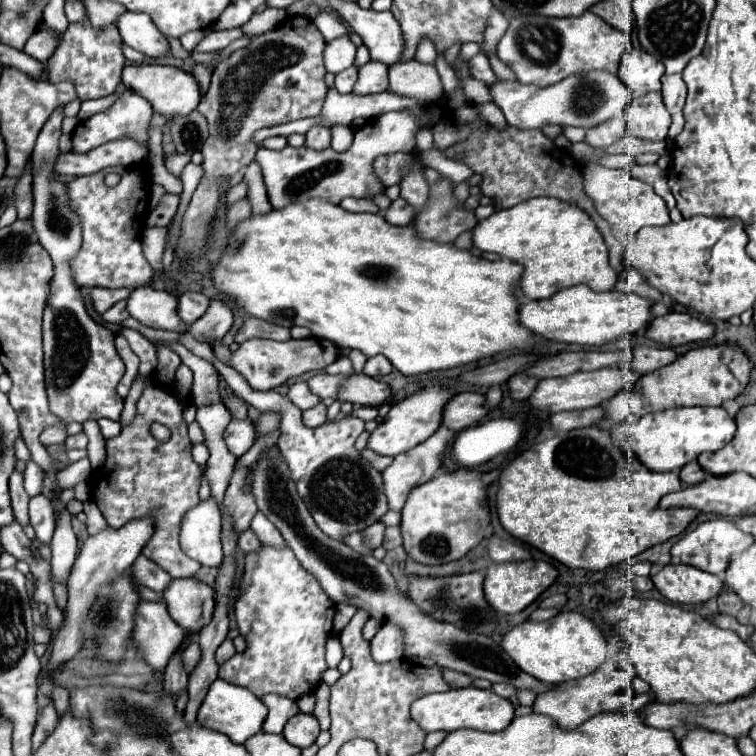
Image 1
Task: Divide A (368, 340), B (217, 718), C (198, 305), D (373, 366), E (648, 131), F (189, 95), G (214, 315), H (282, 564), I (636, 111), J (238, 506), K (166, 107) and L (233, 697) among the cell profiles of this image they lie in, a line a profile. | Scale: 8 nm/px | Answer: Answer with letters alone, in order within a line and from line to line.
A
B L
C
D
E I
F K
G
H
J

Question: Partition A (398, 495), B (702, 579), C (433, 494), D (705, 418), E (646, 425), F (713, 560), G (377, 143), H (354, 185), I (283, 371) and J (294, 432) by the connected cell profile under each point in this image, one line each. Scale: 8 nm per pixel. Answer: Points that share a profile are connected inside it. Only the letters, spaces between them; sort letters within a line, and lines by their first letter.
A
B
C
D E
F
G H
I
J

